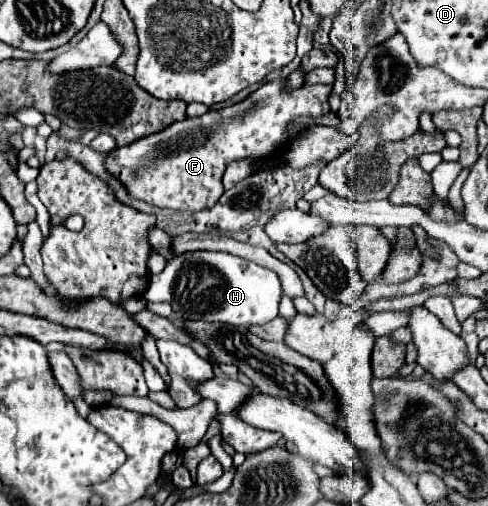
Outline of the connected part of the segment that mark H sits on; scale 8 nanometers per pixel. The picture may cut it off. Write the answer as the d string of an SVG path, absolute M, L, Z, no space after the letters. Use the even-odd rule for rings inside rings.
M202 250L202 252L180 254L180 256L174 256L172 260L168 260L166 268L160 274L150 276L150 284L148 284L148 290L144 292L144 298L148 302L168 302L174 310L174 316L182 318L182 320L222 322L222 324L250 328L250 326L268 324L270 320L274 320L278 316L282 286L280 286L278 276L268 268L262 268L250 260L232 256L228 252L204 252Z

